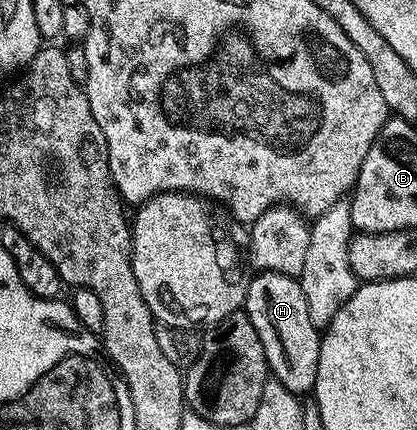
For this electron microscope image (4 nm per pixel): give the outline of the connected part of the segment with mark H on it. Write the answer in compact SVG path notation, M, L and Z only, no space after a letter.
M273 271L253 274L242 310L250 317L258 341L262 341L269 372L297 397L307 396L316 385L321 332L310 321L306 293L302 293L299 278Z

